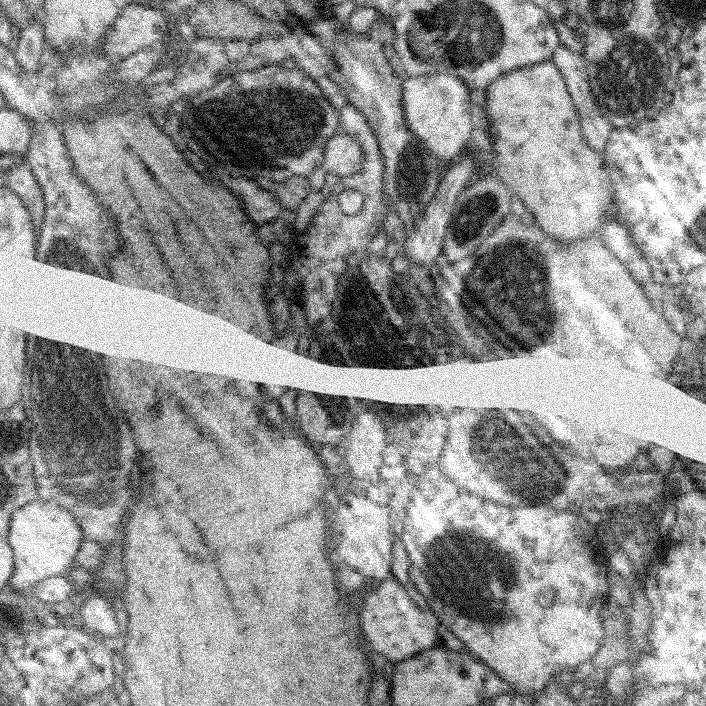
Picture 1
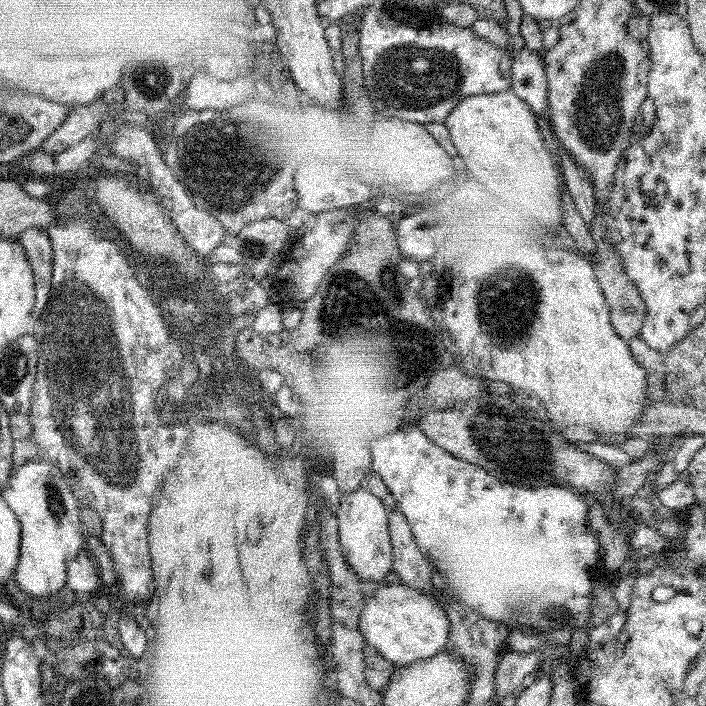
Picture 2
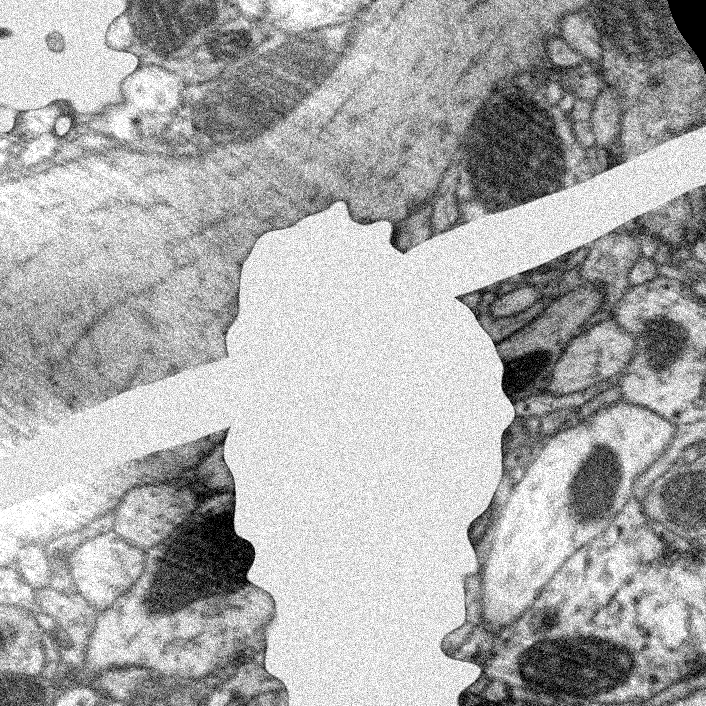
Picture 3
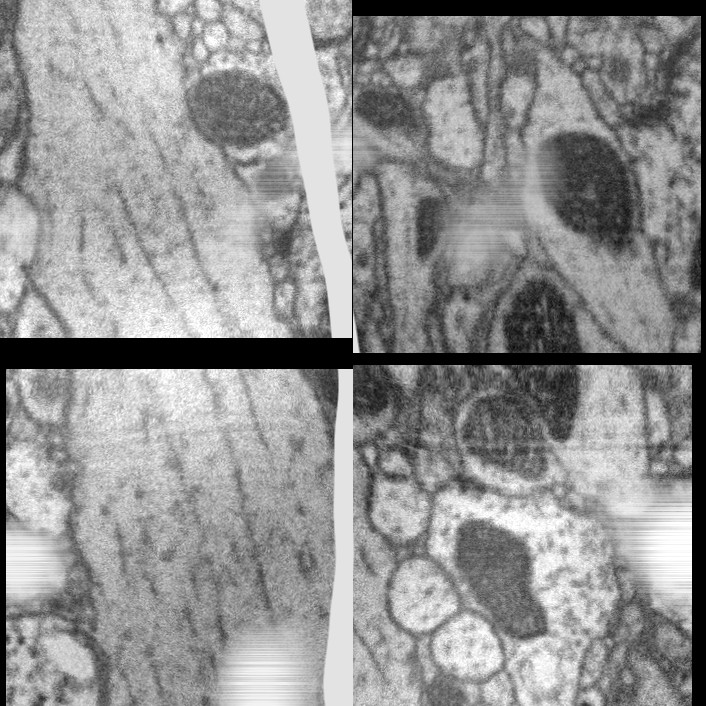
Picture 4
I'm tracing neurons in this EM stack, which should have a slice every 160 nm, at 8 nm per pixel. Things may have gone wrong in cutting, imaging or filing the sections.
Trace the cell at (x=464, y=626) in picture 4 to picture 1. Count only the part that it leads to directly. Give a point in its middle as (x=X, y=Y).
(x=440, y=683)

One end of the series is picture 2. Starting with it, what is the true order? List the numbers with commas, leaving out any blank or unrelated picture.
2, 1, 3, 4

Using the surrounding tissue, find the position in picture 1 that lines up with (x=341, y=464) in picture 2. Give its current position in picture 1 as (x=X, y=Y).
(x=340, y=485)

